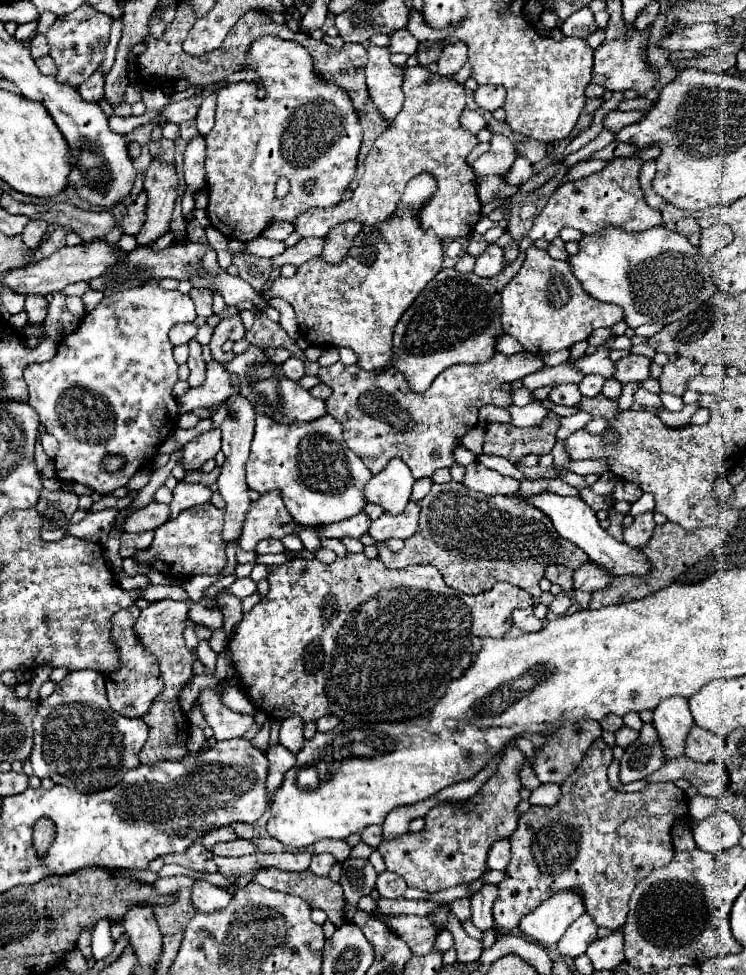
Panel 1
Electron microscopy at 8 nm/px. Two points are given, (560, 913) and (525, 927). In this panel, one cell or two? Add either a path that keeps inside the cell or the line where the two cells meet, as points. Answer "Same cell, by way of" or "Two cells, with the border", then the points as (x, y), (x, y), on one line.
Same cell, by way of (541, 916)

